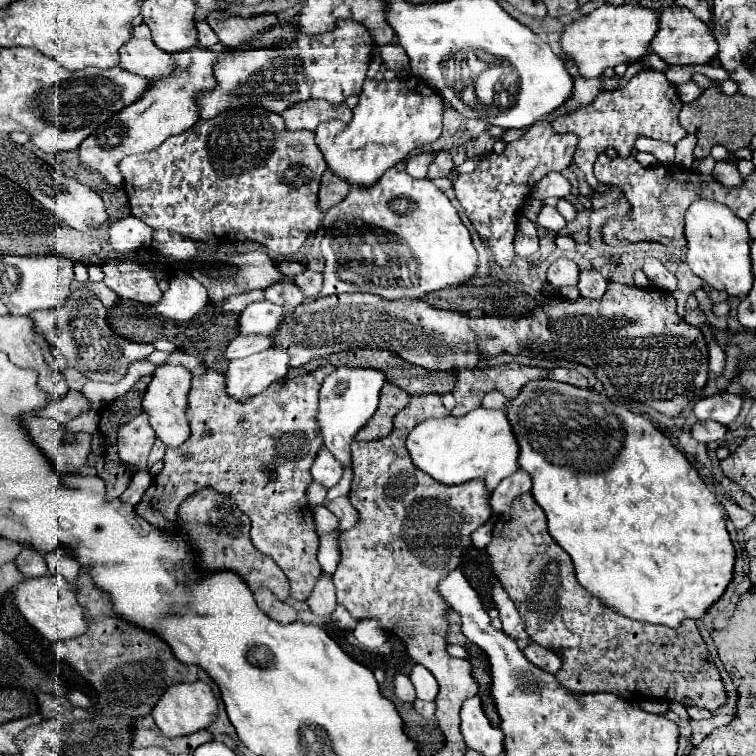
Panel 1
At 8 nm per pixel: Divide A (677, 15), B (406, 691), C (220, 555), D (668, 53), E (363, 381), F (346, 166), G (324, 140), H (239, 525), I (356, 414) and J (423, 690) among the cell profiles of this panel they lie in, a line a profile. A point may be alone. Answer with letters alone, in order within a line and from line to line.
A D
B
C H
E I
F G
J

